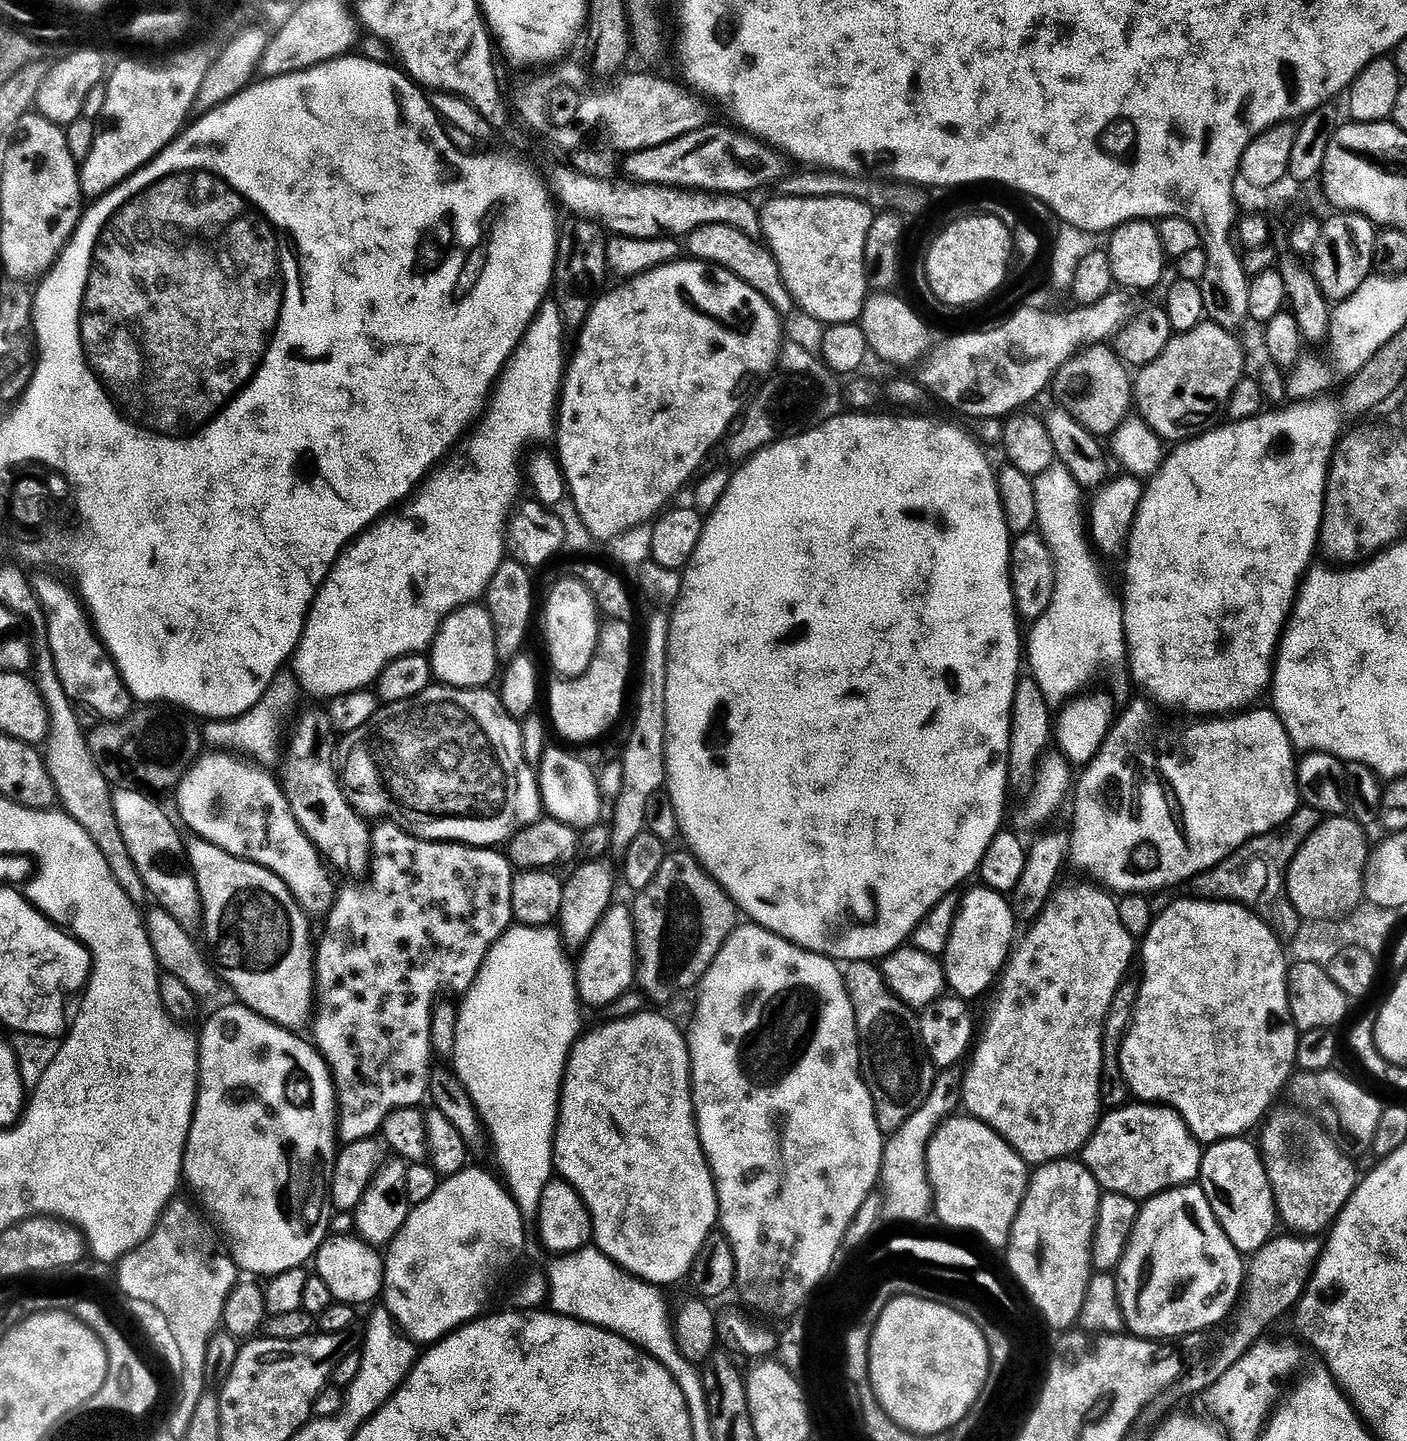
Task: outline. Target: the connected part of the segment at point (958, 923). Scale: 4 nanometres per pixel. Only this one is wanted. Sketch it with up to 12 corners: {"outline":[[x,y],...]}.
{"outline":[[963,893],[942,955],[947,987],[975,1002],[1014,951],[1005,893]]}

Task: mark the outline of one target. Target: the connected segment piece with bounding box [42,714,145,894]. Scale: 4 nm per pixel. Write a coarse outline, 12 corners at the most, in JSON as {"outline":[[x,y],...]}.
{"outline":[[49,715],[42,755],[63,811],[118,886],[143,893],[78,717]]}

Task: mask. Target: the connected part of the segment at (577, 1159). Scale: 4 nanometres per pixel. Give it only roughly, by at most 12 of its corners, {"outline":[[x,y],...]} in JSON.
{"outline":[[682,1028],[568,1055],[552,1163],[595,1247],[676,1284],[717,1231]]}

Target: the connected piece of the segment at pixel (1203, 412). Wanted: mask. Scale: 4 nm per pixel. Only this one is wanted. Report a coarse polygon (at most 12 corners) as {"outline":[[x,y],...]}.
{"outline":[[1202,322],[1134,376],[1161,441],[1183,442],[1245,379],[1237,337]]}

